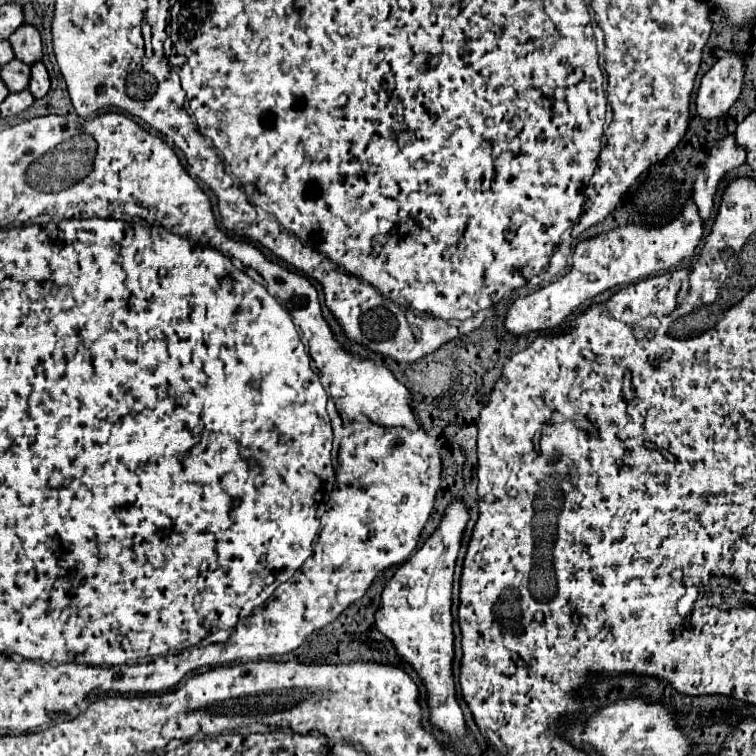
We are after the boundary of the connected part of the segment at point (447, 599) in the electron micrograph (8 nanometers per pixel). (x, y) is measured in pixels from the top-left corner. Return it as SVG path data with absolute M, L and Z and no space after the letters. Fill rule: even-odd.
M454 499L446 507L442 521L434 529L434 533L408 561L404 561L398 567L390 583L384 587L380 609L376 611L376 629L394 643L398 655L416 669L416 673L420 675L422 683L428 689L432 725L436 725L438 729L442 729L452 737L462 737L466 733L452 677L454 635L450 607L452 607L454 565L468 519L470 515L462 499Z

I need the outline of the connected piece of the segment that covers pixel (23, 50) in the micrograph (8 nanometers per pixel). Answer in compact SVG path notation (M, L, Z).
M20 25L8 39L14 49L14 57L26 65L32 65L42 59L42 45L40 45L40 33L34 25Z

